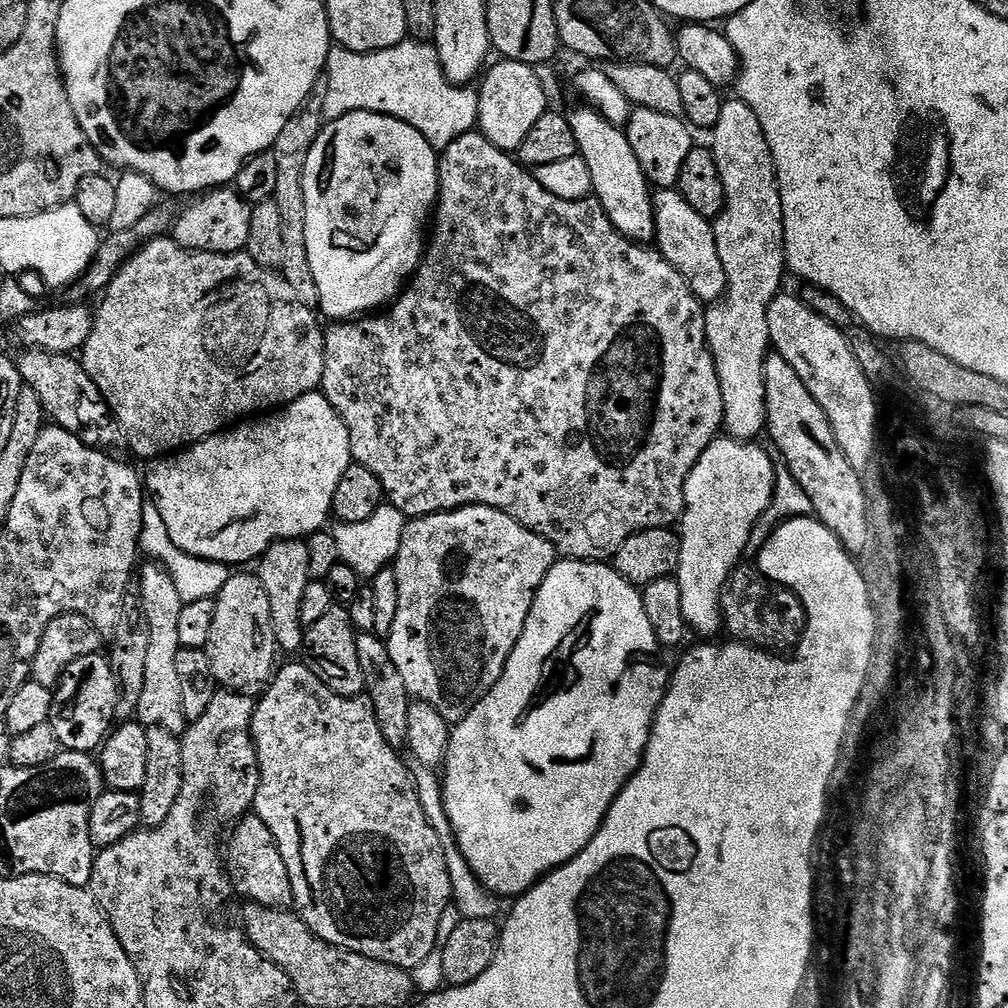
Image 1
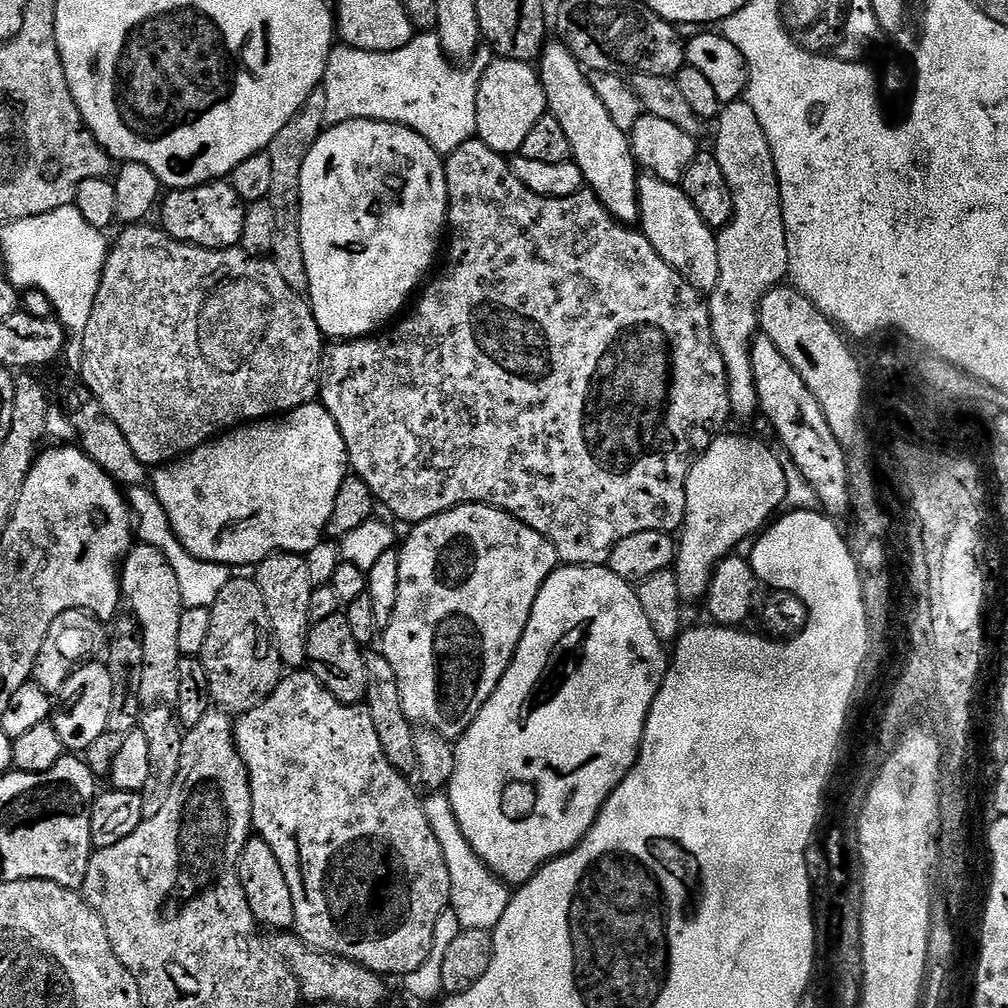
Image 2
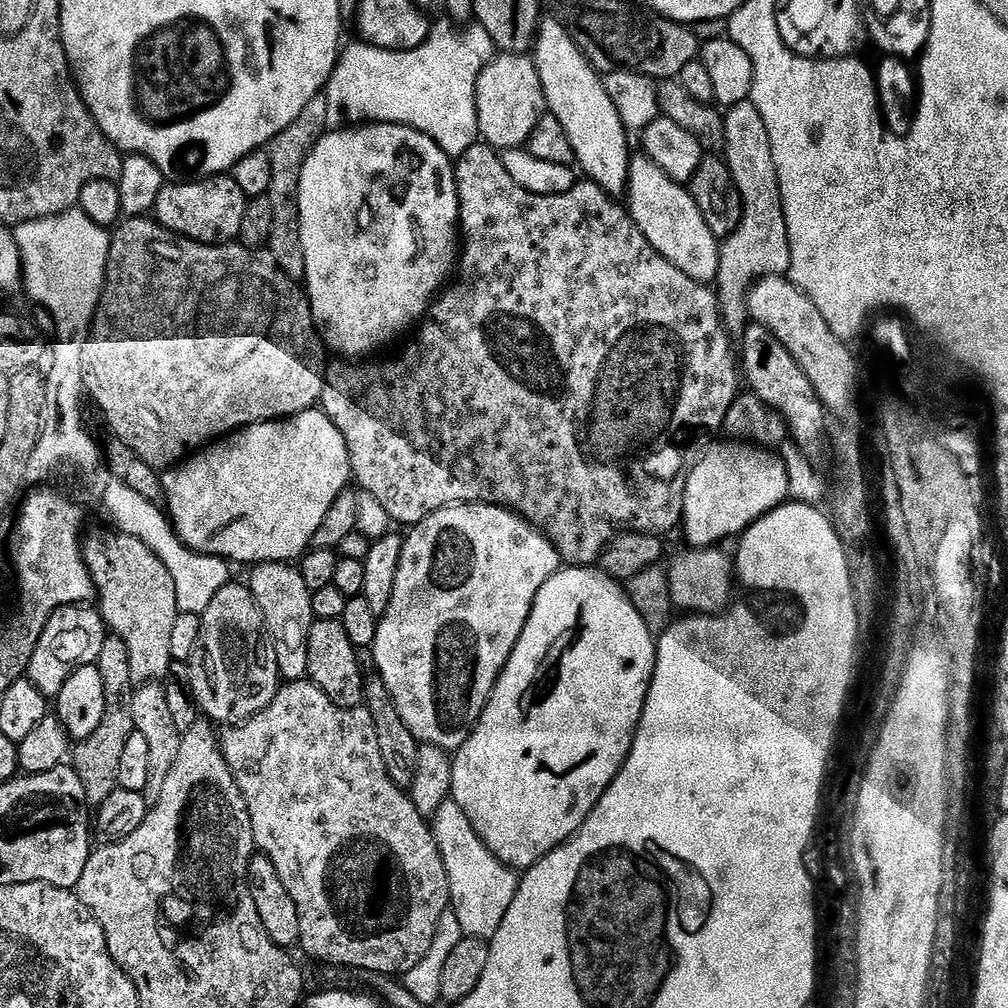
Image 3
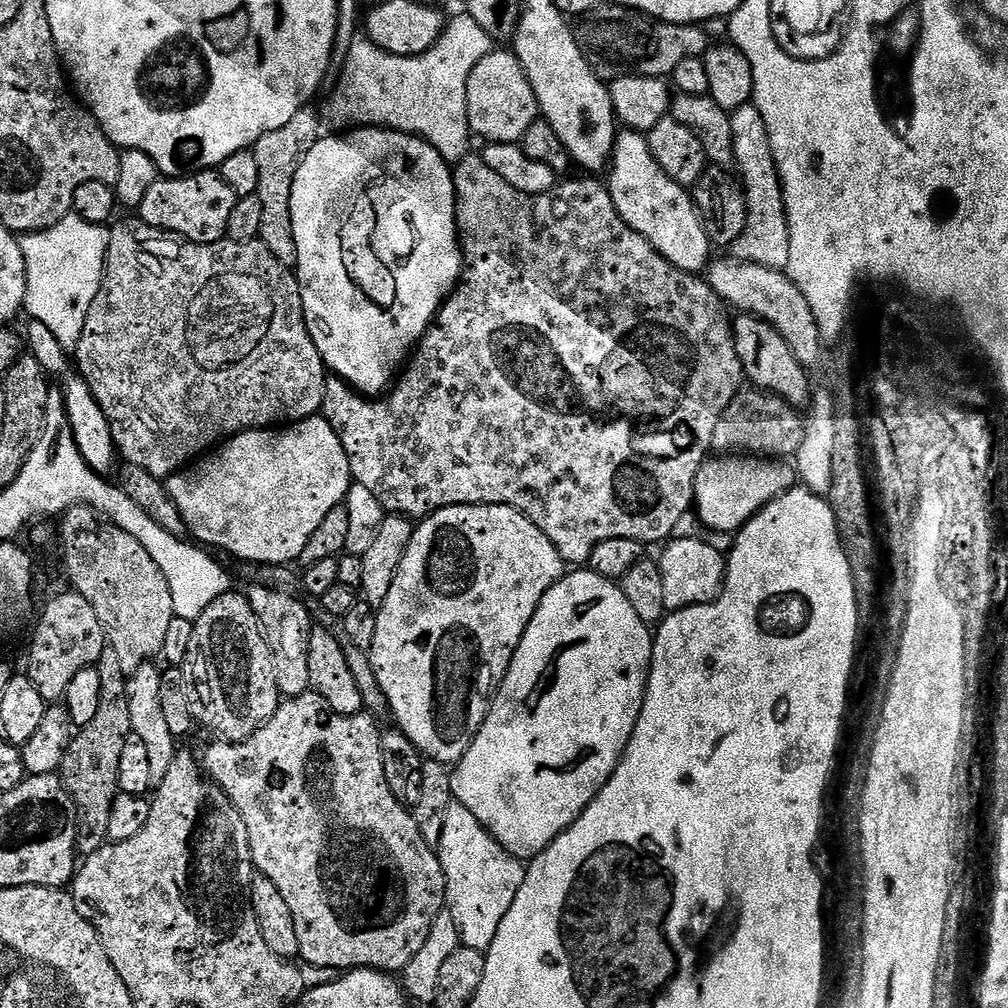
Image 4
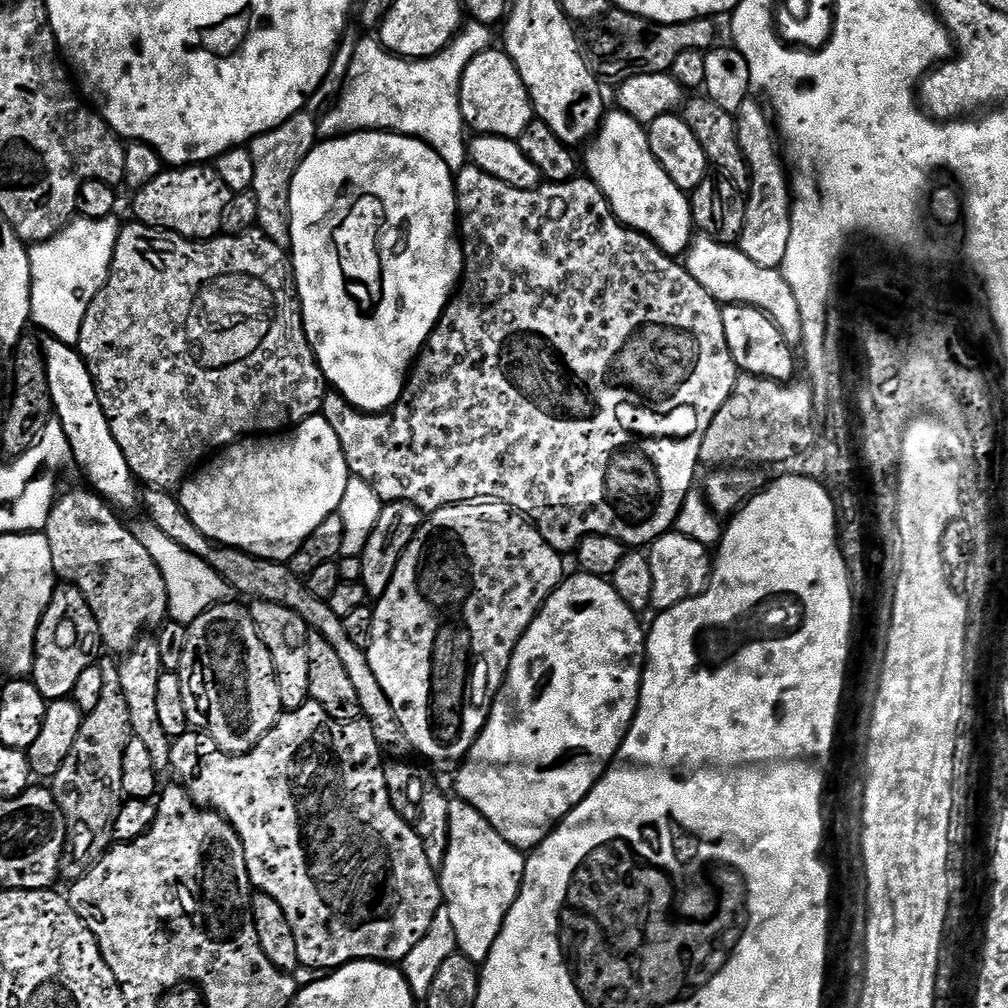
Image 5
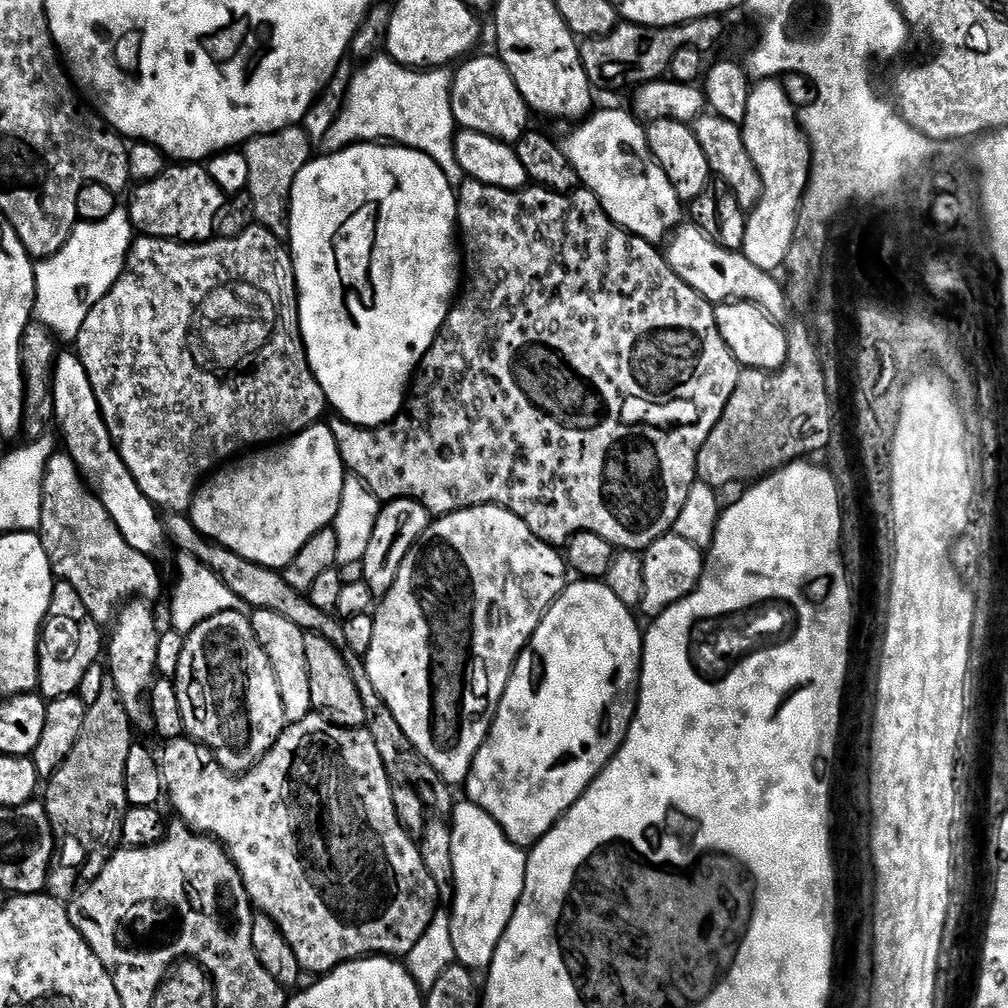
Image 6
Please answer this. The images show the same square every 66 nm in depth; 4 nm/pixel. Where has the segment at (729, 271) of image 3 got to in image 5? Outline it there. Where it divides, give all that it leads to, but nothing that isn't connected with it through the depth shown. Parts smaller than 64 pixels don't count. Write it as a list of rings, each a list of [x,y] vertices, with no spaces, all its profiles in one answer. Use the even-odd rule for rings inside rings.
[[[749,102],[735,113],[738,142],[742,146],[742,154],[748,163],[748,171],[752,173],[752,187],[746,193],[748,201],[746,222],[738,241],[738,247],[746,254],[746,258],[758,262],[758,266],[779,268],[782,258],[786,258],[786,242],[790,242],[792,193],[790,176],[786,171],[777,137],[774,135],[773,121],[765,105],[761,104]]]

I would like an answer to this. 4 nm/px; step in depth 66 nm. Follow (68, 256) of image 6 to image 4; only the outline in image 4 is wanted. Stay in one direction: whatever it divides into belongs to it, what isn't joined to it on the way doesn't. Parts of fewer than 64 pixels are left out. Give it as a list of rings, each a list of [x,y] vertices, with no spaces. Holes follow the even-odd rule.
[[[69,214],[46,230],[19,237],[28,279],[23,311],[29,312],[31,319],[46,326],[65,350],[74,350],[78,346],[86,314],[90,314],[90,306],[104,280],[108,233],[107,227]]]

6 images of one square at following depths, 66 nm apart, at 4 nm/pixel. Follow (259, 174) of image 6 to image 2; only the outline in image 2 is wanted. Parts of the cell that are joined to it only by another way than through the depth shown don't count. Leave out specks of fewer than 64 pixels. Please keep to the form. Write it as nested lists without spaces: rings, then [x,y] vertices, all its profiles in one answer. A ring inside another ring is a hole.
[[[321,86],[313,90],[310,98],[278,130],[278,134],[272,139],[266,149],[272,163],[272,184],[268,200],[276,208],[276,225],[274,226],[274,246],[270,253],[270,259],[274,266],[278,266],[278,274],[282,274],[286,286],[290,290],[304,294],[308,290],[308,275],[306,274],[306,254],[302,254],[302,230],[300,229],[300,187],[302,186],[302,166],[306,162],[306,154],[318,142],[321,132],[326,125],[326,90]]]

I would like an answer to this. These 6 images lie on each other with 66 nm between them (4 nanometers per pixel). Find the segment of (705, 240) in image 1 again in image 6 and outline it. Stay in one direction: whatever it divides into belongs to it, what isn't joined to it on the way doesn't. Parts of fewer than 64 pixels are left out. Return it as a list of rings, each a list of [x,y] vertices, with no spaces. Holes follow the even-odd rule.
[[[604,108],[601,112],[593,111],[583,123],[573,128],[576,129],[562,140],[562,147],[570,166],[574,166],[581,185],[596,195],[602,210],[606,210],[606,214],[615,224],[622,226],[627,232],[633,232],[635,236],[649,240],[651,244],[659,245],[671,230],[680,226],[682,201],[678,198],[674,186],[670,186],[670,178],[666,178],[662,166],[658,166],[651,150],[648,149],[645,125],[631,111]]]

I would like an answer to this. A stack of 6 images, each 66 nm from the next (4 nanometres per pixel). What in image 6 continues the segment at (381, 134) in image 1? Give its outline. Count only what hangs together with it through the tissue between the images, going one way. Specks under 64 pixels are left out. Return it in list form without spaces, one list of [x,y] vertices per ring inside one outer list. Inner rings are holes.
[[[391,142],[352,144],[337,152],[317,155],[306,166],[302,166],[298,178],[294,178],[288,211],[287,243],[290,245],[292,269],[296,275],[296,295],[300,298],[300,333],[310,370],[314,378],[318,378],[318,386],[322,386],[327,407],[331,411],[333,408],[339,419],[357,424],[360,428],[380,428],[383,424],[389,424],[403,408],[416,368],[430,346],[434,346],[434,338],[446,322],[448,309],[454,303],[454,293],[458,288],[457,195],[457,189],[446,178],[442,166],[434,162],[434,158],[422,154],[417,148],[406,148]]]

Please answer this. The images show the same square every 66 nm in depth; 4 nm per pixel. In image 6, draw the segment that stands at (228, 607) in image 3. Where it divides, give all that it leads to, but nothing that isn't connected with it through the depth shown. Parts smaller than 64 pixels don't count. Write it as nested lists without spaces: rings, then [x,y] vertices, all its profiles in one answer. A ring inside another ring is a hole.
[[[235,608],[230,611],[224,611],[222,614],[216,614],[212,618],[199,623],[194,630],[184,636],[184,649],[182,650],[182,658],[178,662],[174,683],[178,690],[178,706],[182,706],[182,722],[184,723],[185,733],[205,749],[213,748],[216,751],[215,763],[226,772],[233,774],[250,772],[254,765],[272,749],[276,739],[285,730],[286,721],[284,711],[282,710],[282,694],[278,694],[278,678],[274,678],[274,670],[270,666],[270,658],[266,658],[266,650],[262,650],[262,646],[253,632],[251,619],[246,614],[244,616],[240,613],[239,609]]]

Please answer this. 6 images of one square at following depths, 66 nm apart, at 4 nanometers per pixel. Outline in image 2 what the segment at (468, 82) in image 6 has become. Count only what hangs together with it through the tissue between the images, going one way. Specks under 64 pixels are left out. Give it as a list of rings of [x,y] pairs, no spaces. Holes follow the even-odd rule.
[[[493,59],[482,74],[476,103],[476,136],[490,150],[508,158],[519,153],[530,130],[548,112],[548,99],[540,81],[540,73],[527,60]]]

